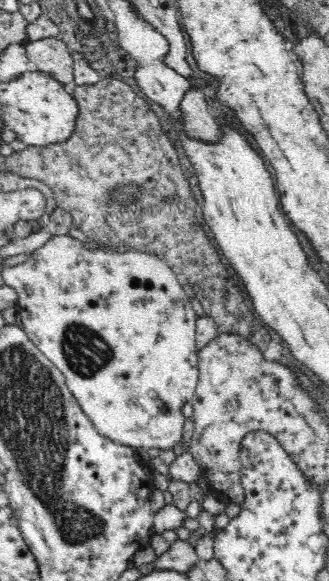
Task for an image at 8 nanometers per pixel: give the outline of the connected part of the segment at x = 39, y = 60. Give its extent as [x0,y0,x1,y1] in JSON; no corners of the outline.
[24,37,73,85]

